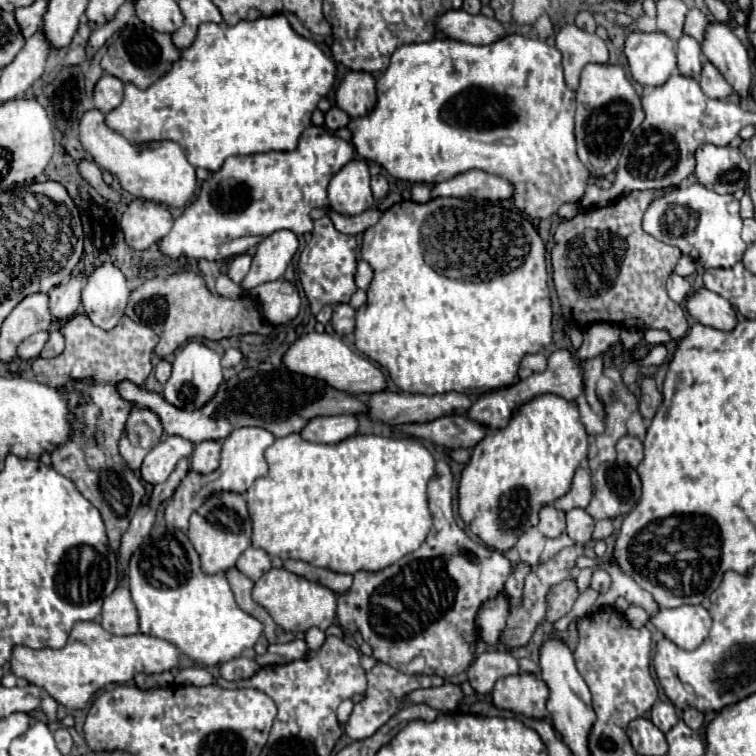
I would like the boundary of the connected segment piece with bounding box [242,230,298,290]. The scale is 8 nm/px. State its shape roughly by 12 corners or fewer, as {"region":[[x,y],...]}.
{"region":[[290,230],[264,238],[242,280],[248,290],[282,278],[298,238]]}

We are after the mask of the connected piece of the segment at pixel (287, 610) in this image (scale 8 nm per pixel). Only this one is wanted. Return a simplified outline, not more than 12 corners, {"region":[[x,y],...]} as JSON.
{"region":[[272,568],[252,598],[280,628],[326,630],[336,594],[284,568]]}

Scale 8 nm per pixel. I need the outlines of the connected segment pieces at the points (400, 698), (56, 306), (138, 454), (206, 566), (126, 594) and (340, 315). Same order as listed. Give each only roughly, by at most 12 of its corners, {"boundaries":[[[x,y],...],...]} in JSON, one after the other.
{"boundaries":[[[378,662],[354,704],[346,734],[372,736],[418,688],[442,686],[440,676],[406,676]],[[86,274],[52,288],[54,320],[66,322],[78,312]],[[128,434],[120,440],[120,456],[138,472],[148,450],[134,446]],[[214,492],[188,538],[206,574],[232,568],[250,546],[242,494]],[[126,586],[104,598],[100,624],[118,636],[138,632]],[[336,304],[332,326],[338,336],[354,330],[356,310],[350,304]]]}

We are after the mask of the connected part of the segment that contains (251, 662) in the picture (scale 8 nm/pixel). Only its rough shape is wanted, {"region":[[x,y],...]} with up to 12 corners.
{"region":[[252,656],[220,666],[224,680],[252,678],[260,666]]}

